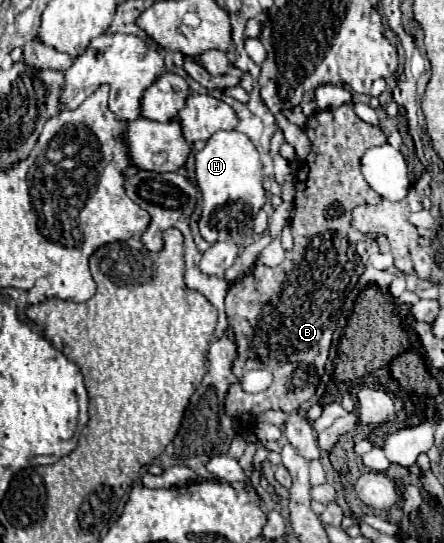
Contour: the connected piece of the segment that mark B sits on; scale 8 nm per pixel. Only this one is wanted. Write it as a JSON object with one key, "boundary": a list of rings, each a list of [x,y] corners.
{"boundary":[[[350,104],[310,116],[306,134],[312,150],[296,172],[296,216],[290,222],[294,248],[276,268],[254,266],[252,282],[248,282],[248,276],[236,280],[226,296],[228,330],[232,330],[232,340],[238,346],[232,366],[234,374],[242,378],[248,370],[264,368],[274,376],[272,386],[258,394],[246,394],[240,384],[228,388],[224,408],[238,434],[252,430],[252,424],[242,418],[278,408],[292,414],[292,410],[298,410],[302,402],[314,396],[344,304],[344,290],[350,284],[352,272],[360,276],[368,262],[364,234],[352,228],[350,216],[356,206],[378,204],[382,200],[366,184],[360,172],[360,158],[368,148],[384,144],[386,136],[380,128],[362,122]]]}

